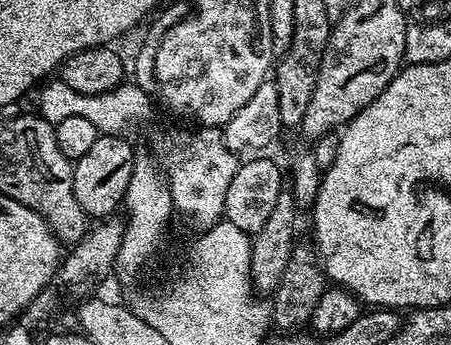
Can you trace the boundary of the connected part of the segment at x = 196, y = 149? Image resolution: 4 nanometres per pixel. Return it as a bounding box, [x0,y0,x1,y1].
[163,128,241,228]

